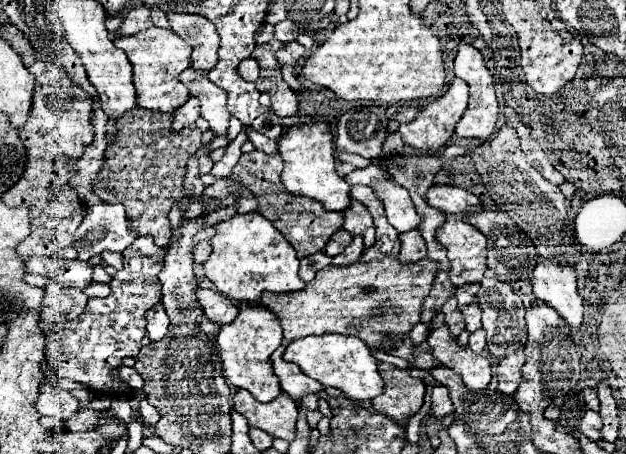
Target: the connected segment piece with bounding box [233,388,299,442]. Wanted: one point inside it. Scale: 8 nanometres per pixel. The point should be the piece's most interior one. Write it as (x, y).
(277, 418)

